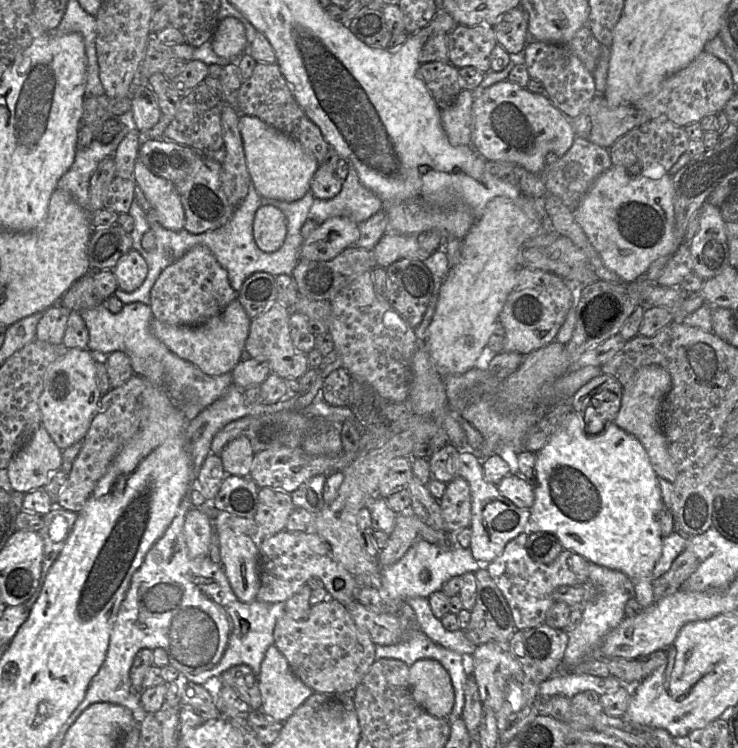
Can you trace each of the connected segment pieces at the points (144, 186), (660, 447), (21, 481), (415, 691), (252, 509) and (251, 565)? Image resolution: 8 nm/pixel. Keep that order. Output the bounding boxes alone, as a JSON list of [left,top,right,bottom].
[[133,158,185,229],[613,364,678,483],[5,425,63,495],[409,659,454,718],[212,475,258,518],[213,515,259,603]]

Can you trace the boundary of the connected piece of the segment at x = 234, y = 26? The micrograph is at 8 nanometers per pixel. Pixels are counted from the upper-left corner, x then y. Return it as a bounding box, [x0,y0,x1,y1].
[211,17,247,60]

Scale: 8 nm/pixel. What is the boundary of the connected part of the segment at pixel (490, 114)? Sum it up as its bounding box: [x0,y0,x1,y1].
[472,81,576,174]

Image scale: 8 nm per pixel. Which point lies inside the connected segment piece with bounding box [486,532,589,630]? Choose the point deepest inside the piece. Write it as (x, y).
(527, 586)

